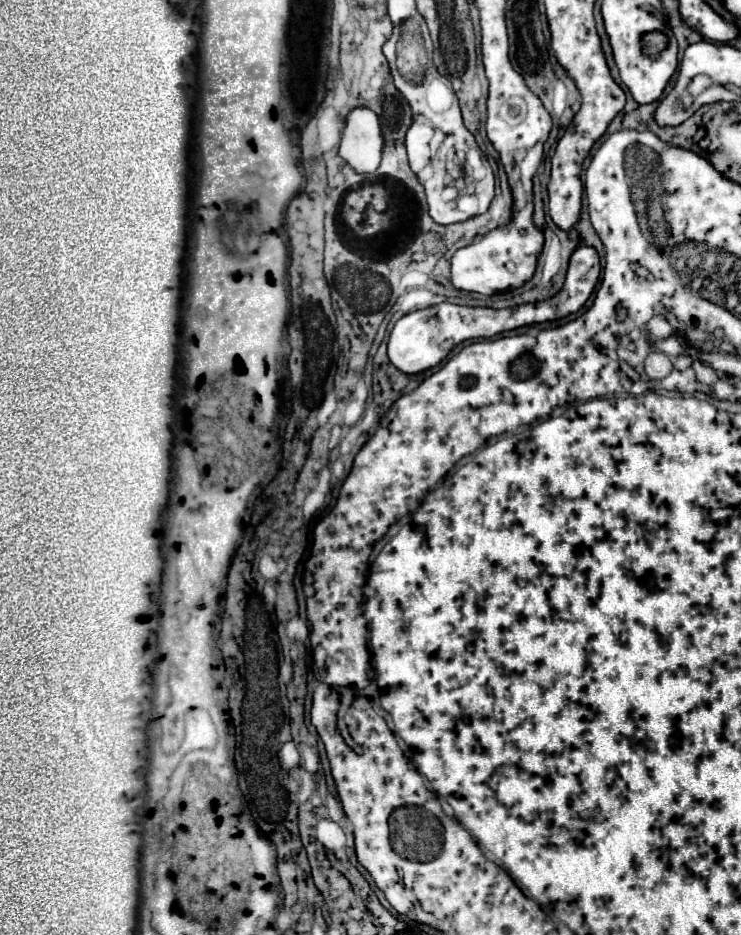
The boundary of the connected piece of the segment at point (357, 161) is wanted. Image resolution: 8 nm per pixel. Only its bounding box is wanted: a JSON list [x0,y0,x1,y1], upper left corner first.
[338,107,384,173]

